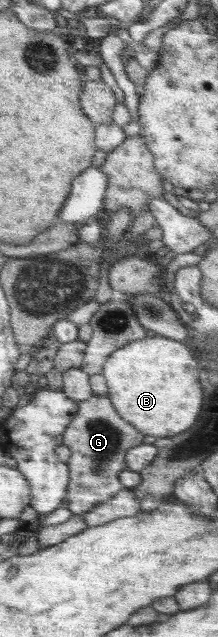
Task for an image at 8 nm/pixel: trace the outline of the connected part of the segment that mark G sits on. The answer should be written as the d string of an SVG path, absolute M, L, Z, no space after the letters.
M92 395L88 400L77 401L78 410L72 417L70 424L64 430L62 445L70 449L71 455L66 464L69 466L69 485L65 499L68 501L66 508L74 515L90 512L97 504L112 498L124 487L119 481L119 474L127 468L126 453L131 448L142 444L145 434L127 423L115 410L112 401L107 395Z

